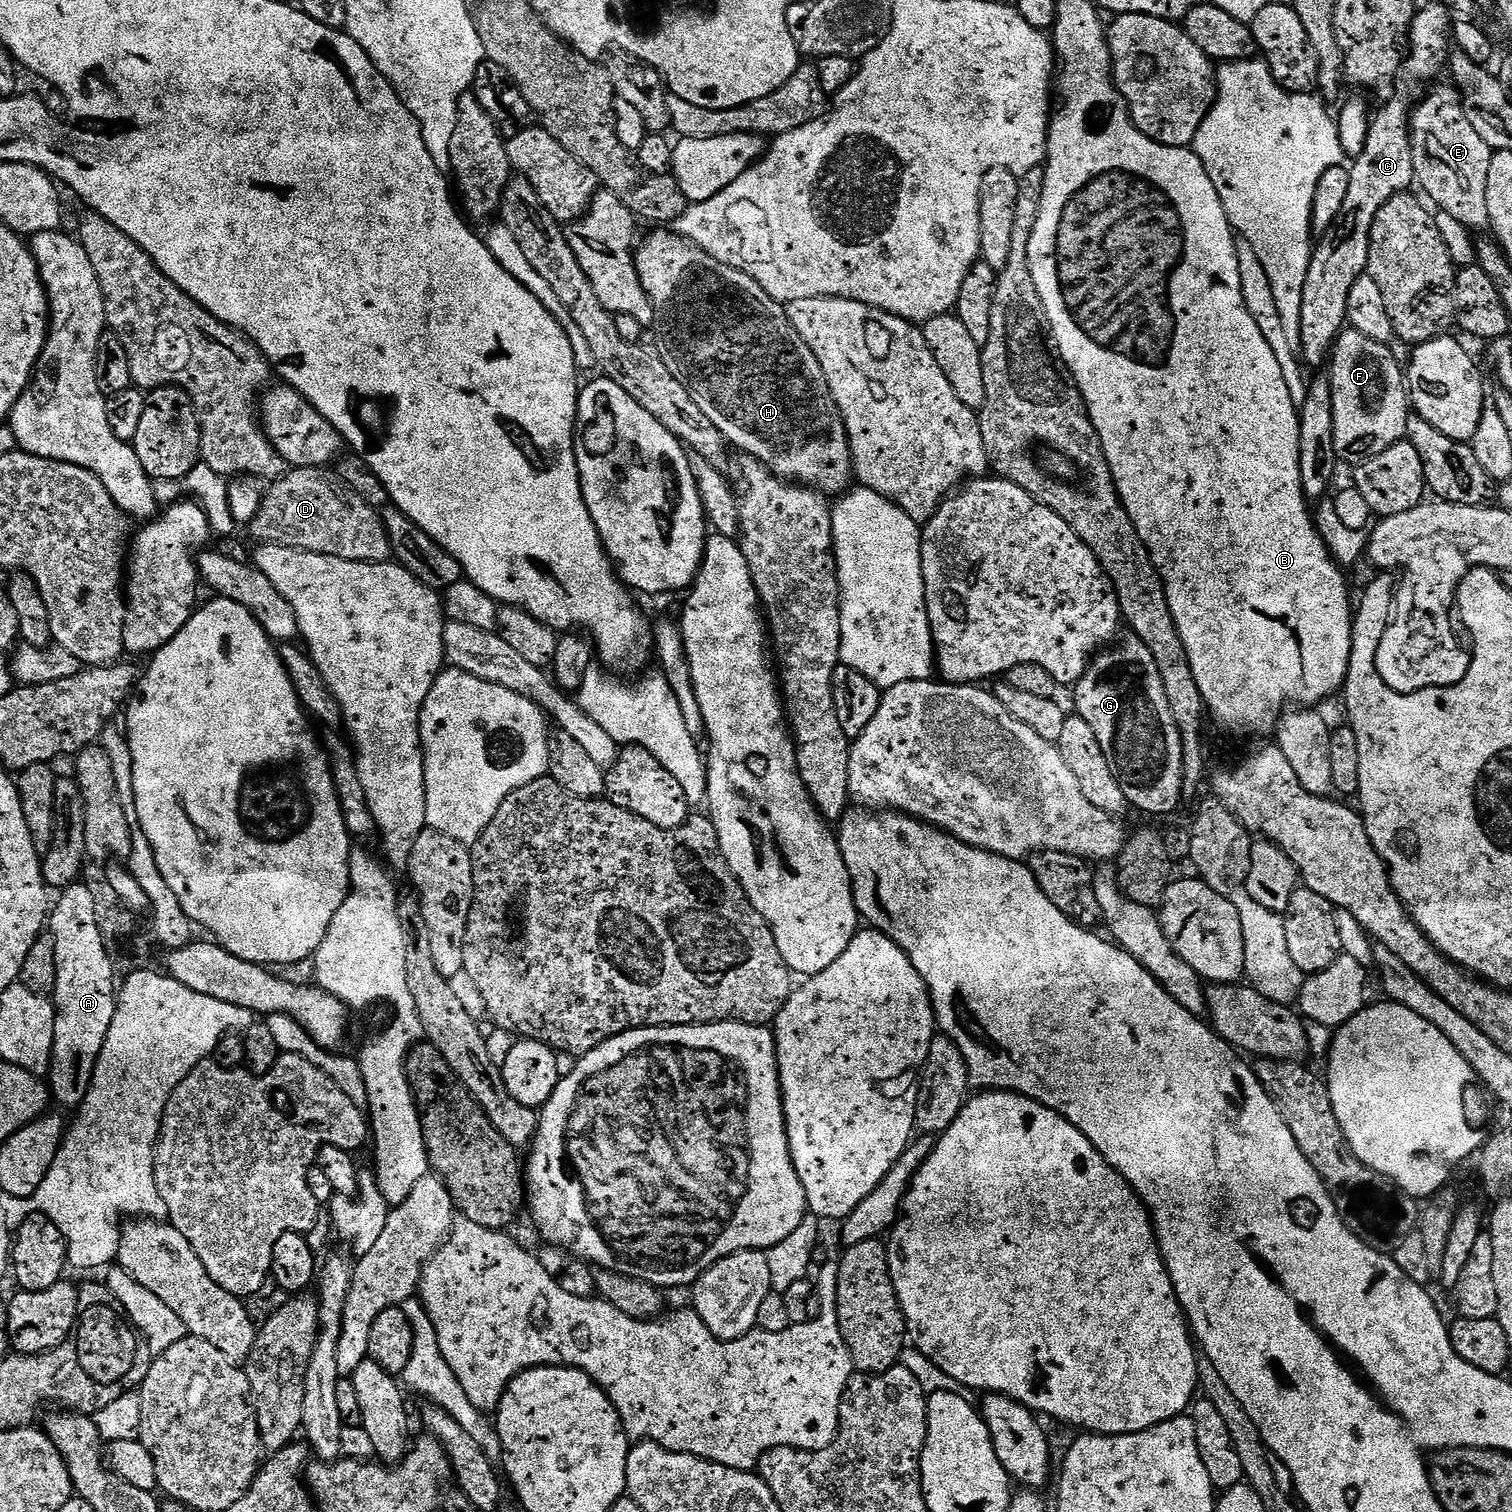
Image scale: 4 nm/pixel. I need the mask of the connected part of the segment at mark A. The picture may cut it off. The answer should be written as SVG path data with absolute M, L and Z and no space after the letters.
M77 882L59 893L60 901L52 912L50 931L54 938L54 962L58 966L58 982L54 993L56 1021L54 1022L54 1050L52 1066L48 1069L46 1083L50 1096L64 1108L79 1109L88 1093L90 1079L90 1052L88 1056L88 1036L103 1037L110 1034L110 1022L114 1022L114 1010L118 993L114 990L113 954L108 953L110 944L104 940L99 929L95 900L88 886Z

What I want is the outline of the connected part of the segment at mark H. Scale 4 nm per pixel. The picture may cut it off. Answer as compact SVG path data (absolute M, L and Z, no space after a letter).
M675 230L652 231L656 232L650 233L645 241L643 239L637 249L637 268L639 278L656 306L656 320L658 325L660 324L661 334L664 335L662 355L666 366L670 366L670 374L674 374L674 378L678 378L678 382L682 382L686 386L686 390L690 390L690 398L694 398L694 402L698 402L698 407L702 409L702 414L706 414L706 418L710 418L710 422L714 422L714 426L718 426L718 430L729 445L735 449L736 447L741 448L741 453L761 460L770 471L789 482L815 488L816 491L823 492L829 498L842 497L854 484L852 446L846 422L838 410L838 402L834 402L834 394L830 394L830 382L826 382L826 374L822 370L822 365L818 363L818 358L814 358L814 350L810 350L810 346L806 346L806 342L802 342L802 334L798 334L798 330L794 330L788 317L787 307L772 298L754 278L750 278L749 274L735 269L734 266L726 266L726 262L718 262L718 258L706 254L706 250L702 250L697 244L692 243L688 237L681 236Z

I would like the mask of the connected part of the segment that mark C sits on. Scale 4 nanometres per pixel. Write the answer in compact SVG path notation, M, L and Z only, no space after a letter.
M1393 95L1371 117L1365 149L1350 164L1350 190L1346 193L1346 202L1342 204L1331 230L1319 237L1312 254L1306 286L1302 286L1302 334L1298 349L1309 369L1320 368L1323 364L1325 367L1329 363L1336 339L1346 327L1346 302L1350 302L1350 289L1354 282L1367 273L1370 234L1374 218L1378 218L1378 210L1382 210L1390 198L1409 191L1416 178L1410 119L1414 104L1400 95Z

